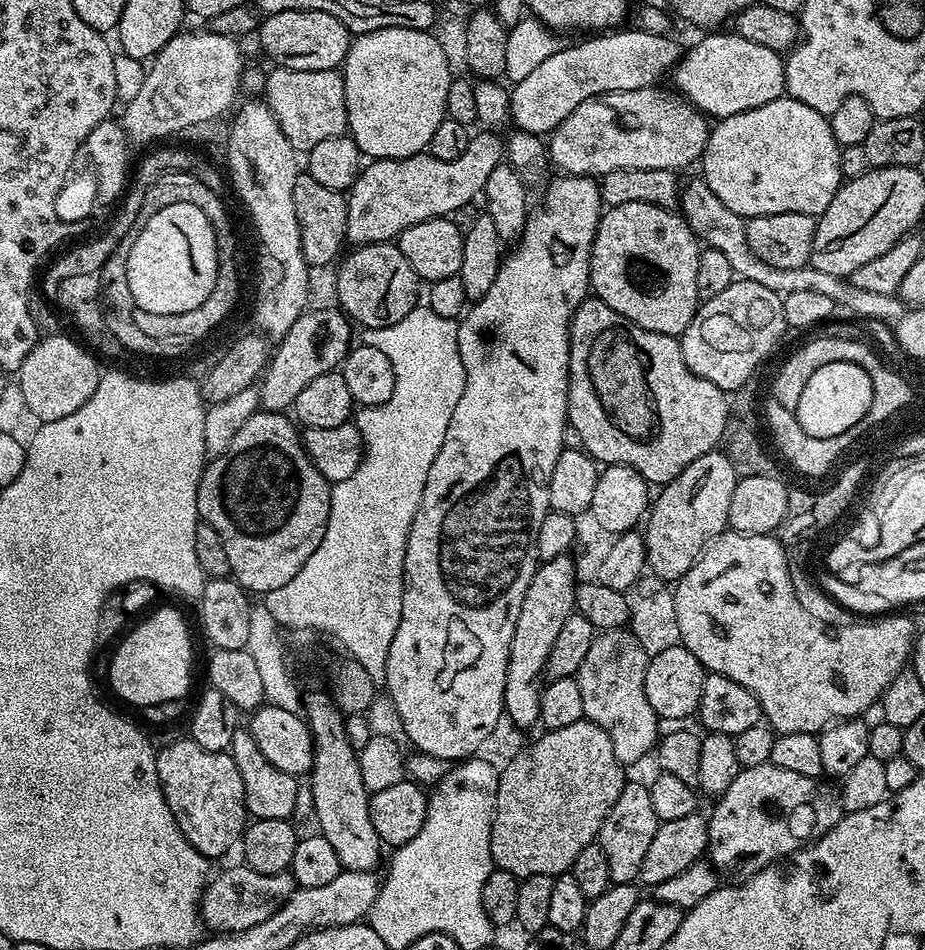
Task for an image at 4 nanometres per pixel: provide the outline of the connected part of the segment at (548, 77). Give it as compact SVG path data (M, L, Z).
M637 26L627 28L589 35L592 36L589 40L572 44L569 48L568 45L561 46L526 78L513 83L510 88L511 123L521 132L543 137L566 122L586 98L659 85L659 80L663 76L665 79L680 61L682 48L672 41L671 35L659 36Z

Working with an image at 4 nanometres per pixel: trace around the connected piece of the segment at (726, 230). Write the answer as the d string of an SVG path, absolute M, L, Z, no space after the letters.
M696 176L688 181L681 189L680 210L691 226L691 230L707 247L721 250L730 261L730 266L739 279L759 282L762 286L769 287L781 296L811 290L829 297L837 307L848 308L856 316L865 316L868 320L901 320L906 311L906 305L896 294L873 294L870 290L858 290L849 279L832 274L825 274L813 268L810 264L802 267L782 268L771 267L762 262L760 258L749 250L749 240L746 238L745 219L730 210L728 206L712 190L705 181Z

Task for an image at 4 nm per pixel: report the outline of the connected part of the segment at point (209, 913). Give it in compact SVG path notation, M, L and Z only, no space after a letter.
M247 866L240 868L228 868L225 872L220 872L211 877L204 885L204 893L200 895L200 918L205 925L212 927L211 931L216 934L226 932L241 932L250 930L250 926L258 926L258 922L266 922L274 910L278 910L290 898L290 894L295 892L298 885L292 879L291 871L279 872L278 874L258 874L258 870Z

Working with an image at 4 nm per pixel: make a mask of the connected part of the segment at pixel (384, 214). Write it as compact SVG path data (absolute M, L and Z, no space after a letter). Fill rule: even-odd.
M480 130L480 133L469 139L466 150L462 150L462 158L442 162L427 154L407 156L401 160L372 160L361 167L360 175L352 183L346 193L348 213L346 214L346 240L349 245L386 244L395 241L410 226L418 222L433 220L439 216L451 217L452 212L464 208L472 199L479 197L486 186L486 178L490 178L490 170L494 170L505 155L504 140L495 131Z

